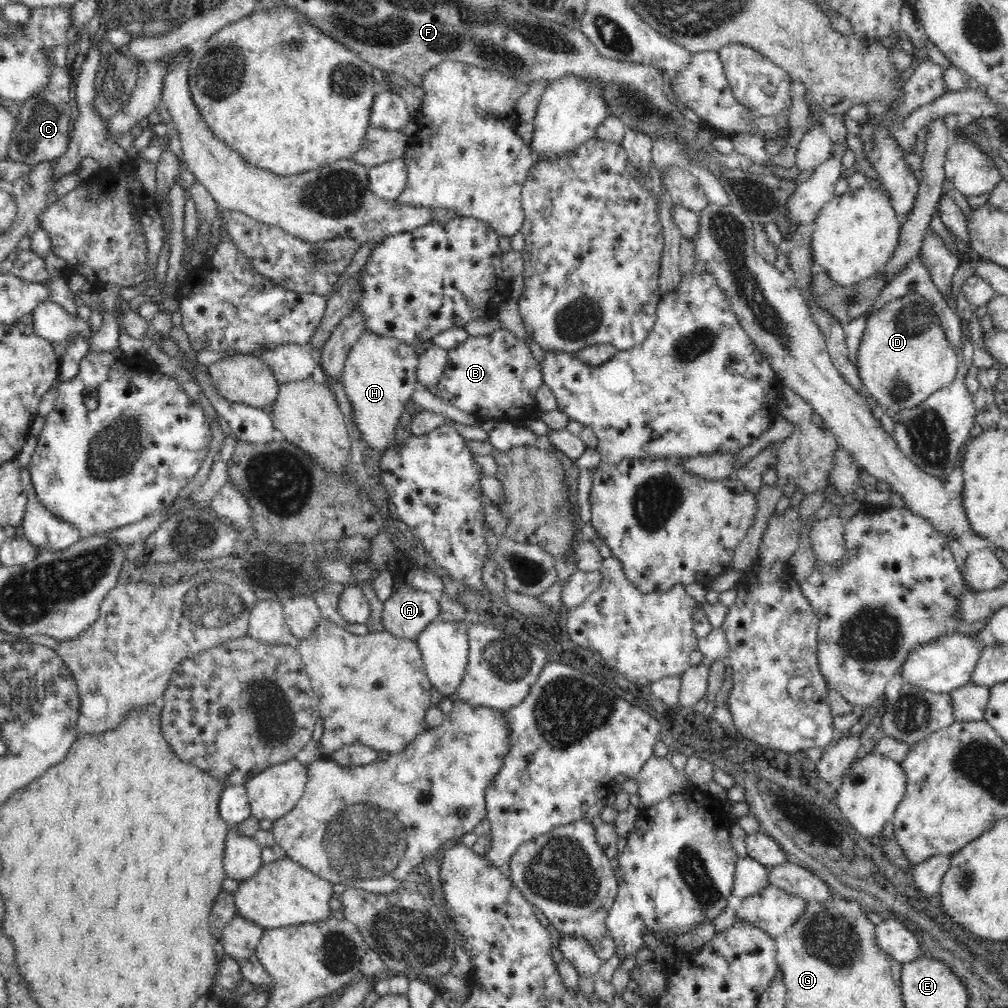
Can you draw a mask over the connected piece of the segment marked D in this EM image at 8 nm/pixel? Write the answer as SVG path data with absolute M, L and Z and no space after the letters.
M906 294L885 304L867 317L855 365L864 383L864 389L876 399L882 411L897 413L918 406L934 392L948 386L956 376L959 361L956 351L948 343L932 304L920 295Z

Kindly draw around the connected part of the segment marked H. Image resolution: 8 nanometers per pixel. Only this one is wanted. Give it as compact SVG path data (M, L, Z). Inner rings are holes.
M365 332L349 351L341 381L351 402L358 432L372 450L383 452L392 444L404 406L419 388L415 377L419 358L415 347L371 332Z

